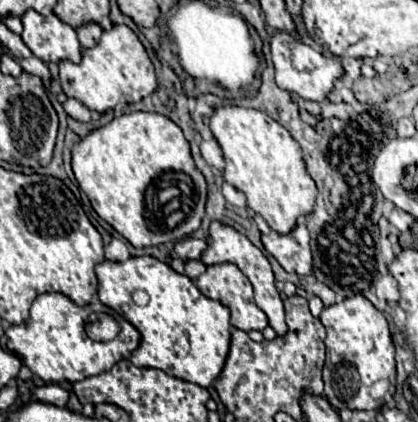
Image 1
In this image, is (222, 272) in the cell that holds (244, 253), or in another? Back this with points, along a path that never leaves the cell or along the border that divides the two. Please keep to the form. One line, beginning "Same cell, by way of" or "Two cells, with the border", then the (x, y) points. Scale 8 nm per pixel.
Two cells, with the border (206, 266), (226, 262), (237, 265), (249, 278), (253, 286), (255, 303), (267, 315), (269, 326)

